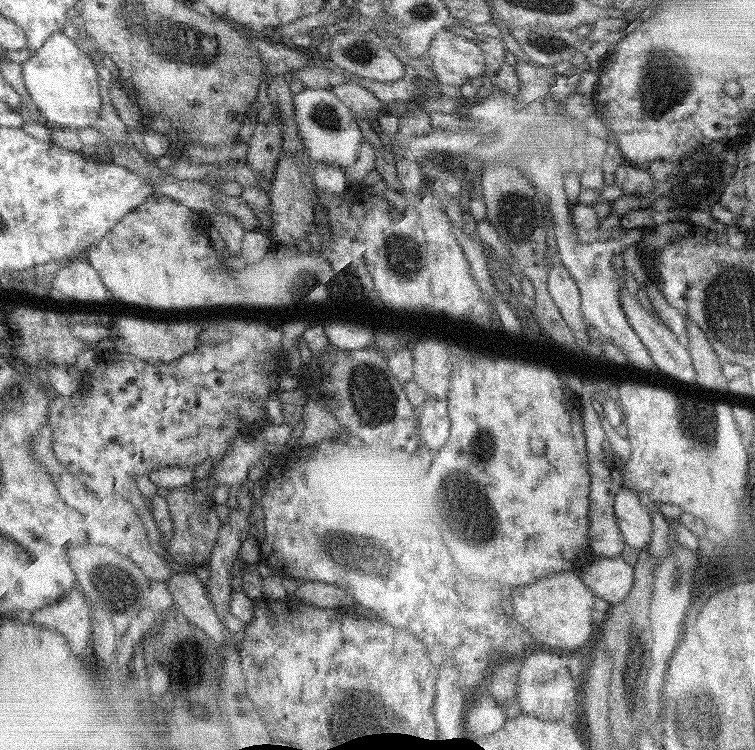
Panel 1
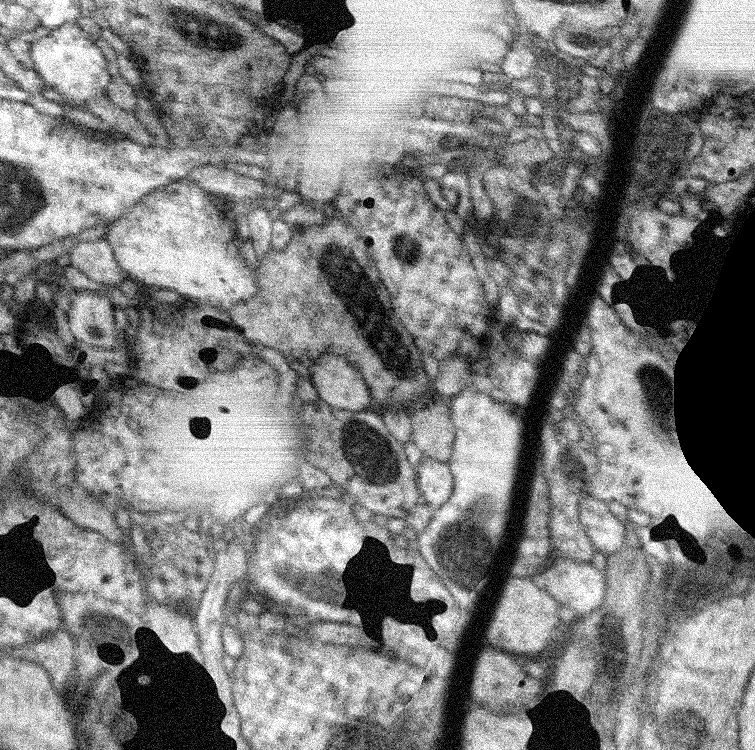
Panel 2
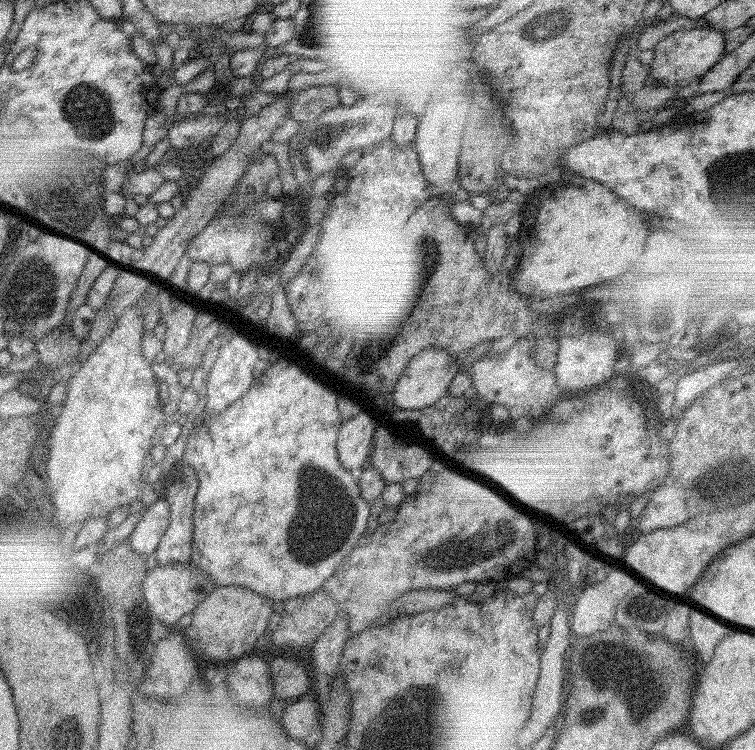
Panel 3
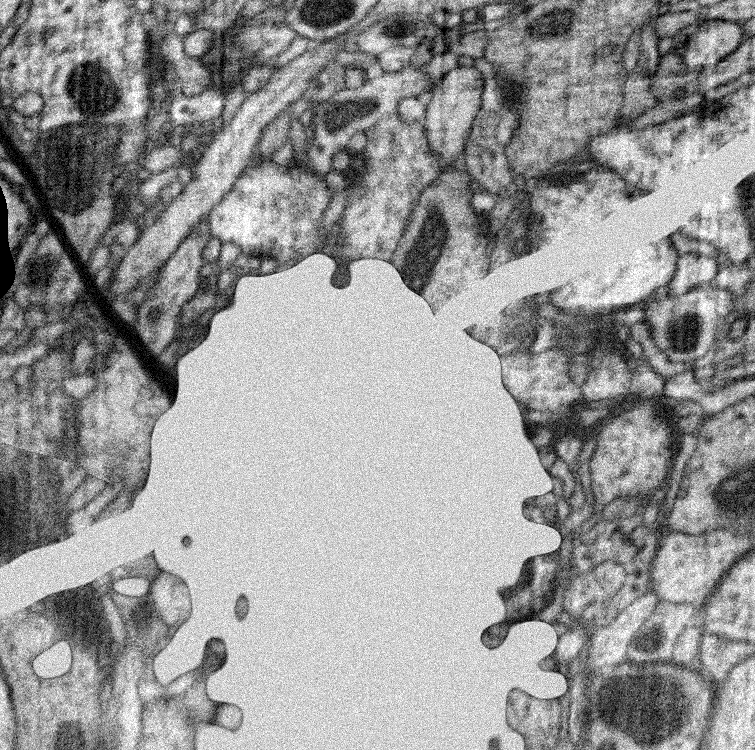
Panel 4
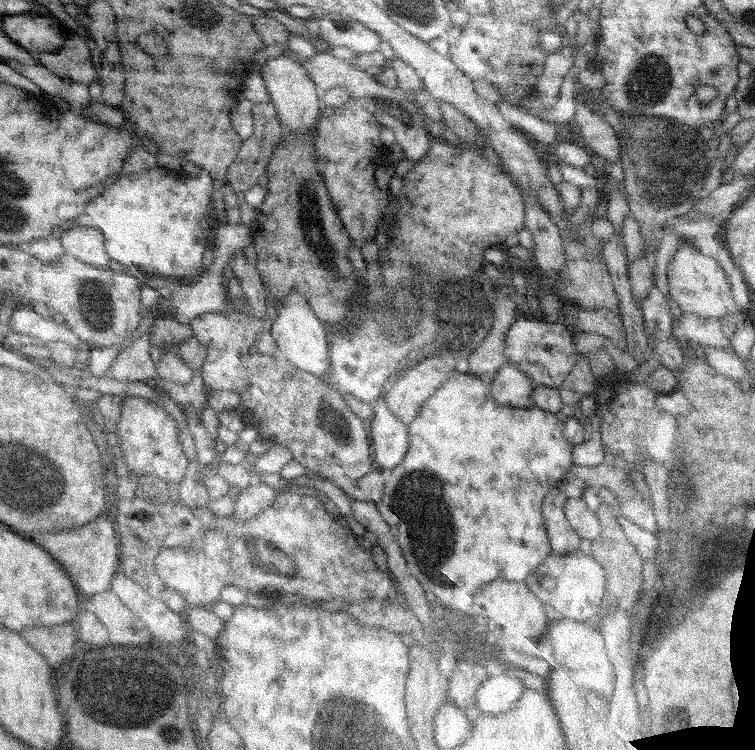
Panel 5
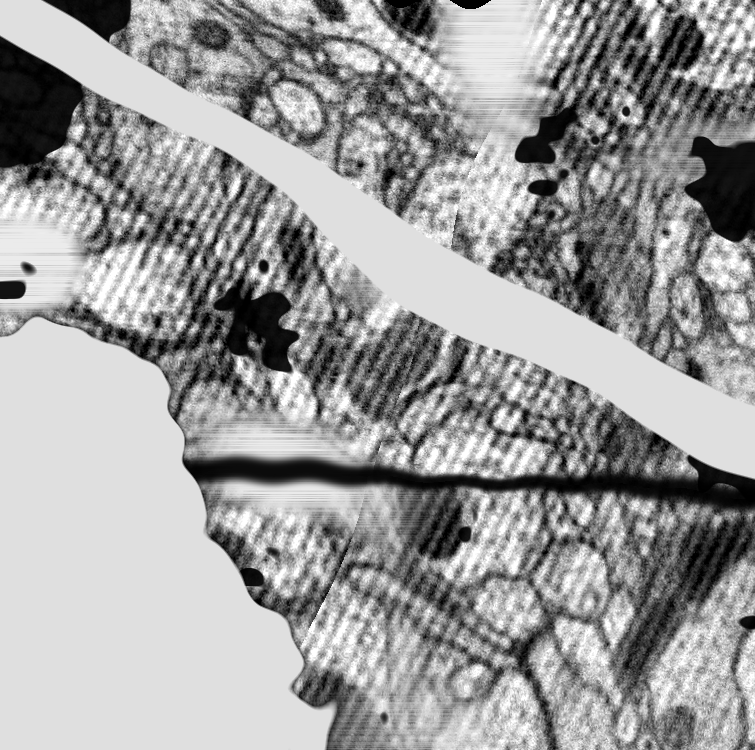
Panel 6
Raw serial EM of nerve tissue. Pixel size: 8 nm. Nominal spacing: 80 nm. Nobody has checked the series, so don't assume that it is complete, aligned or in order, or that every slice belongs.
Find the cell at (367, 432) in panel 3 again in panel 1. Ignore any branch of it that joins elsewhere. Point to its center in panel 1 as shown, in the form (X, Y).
(436, 430)

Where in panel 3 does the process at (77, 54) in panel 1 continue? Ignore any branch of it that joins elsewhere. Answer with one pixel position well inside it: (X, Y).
(686, 54)

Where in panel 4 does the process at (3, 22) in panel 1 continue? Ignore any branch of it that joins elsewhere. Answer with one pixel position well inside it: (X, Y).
(740, 8)

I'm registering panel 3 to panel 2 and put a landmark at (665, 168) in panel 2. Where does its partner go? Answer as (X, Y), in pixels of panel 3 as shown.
(53, 204)

